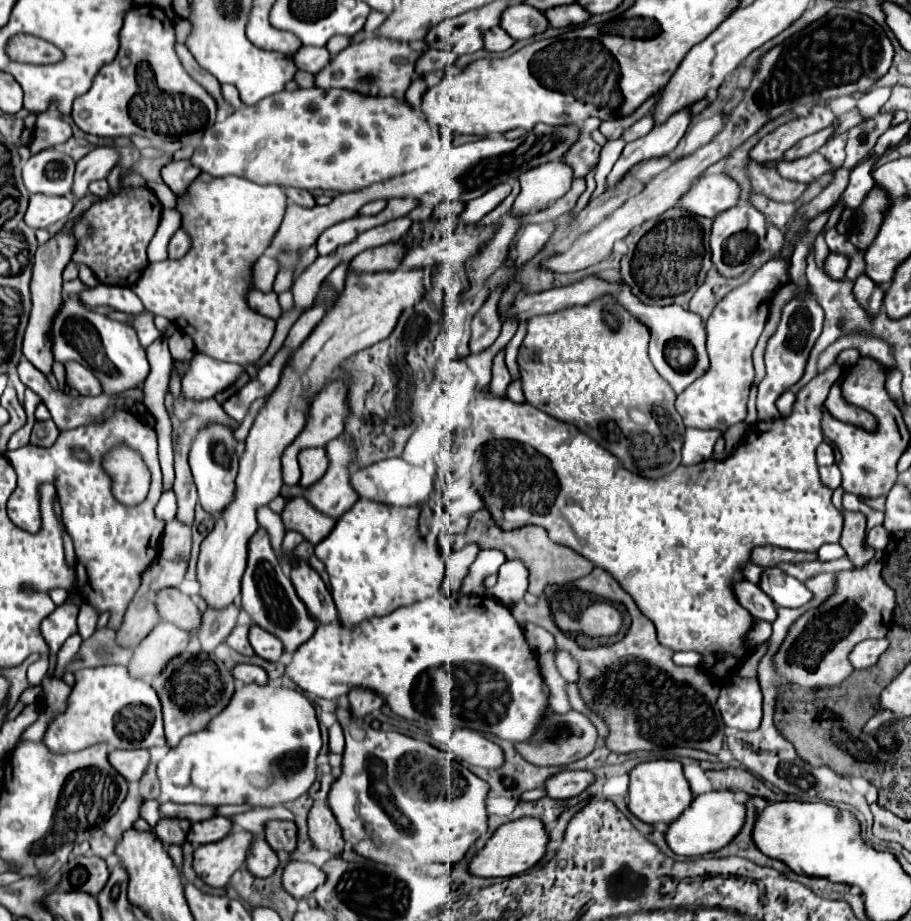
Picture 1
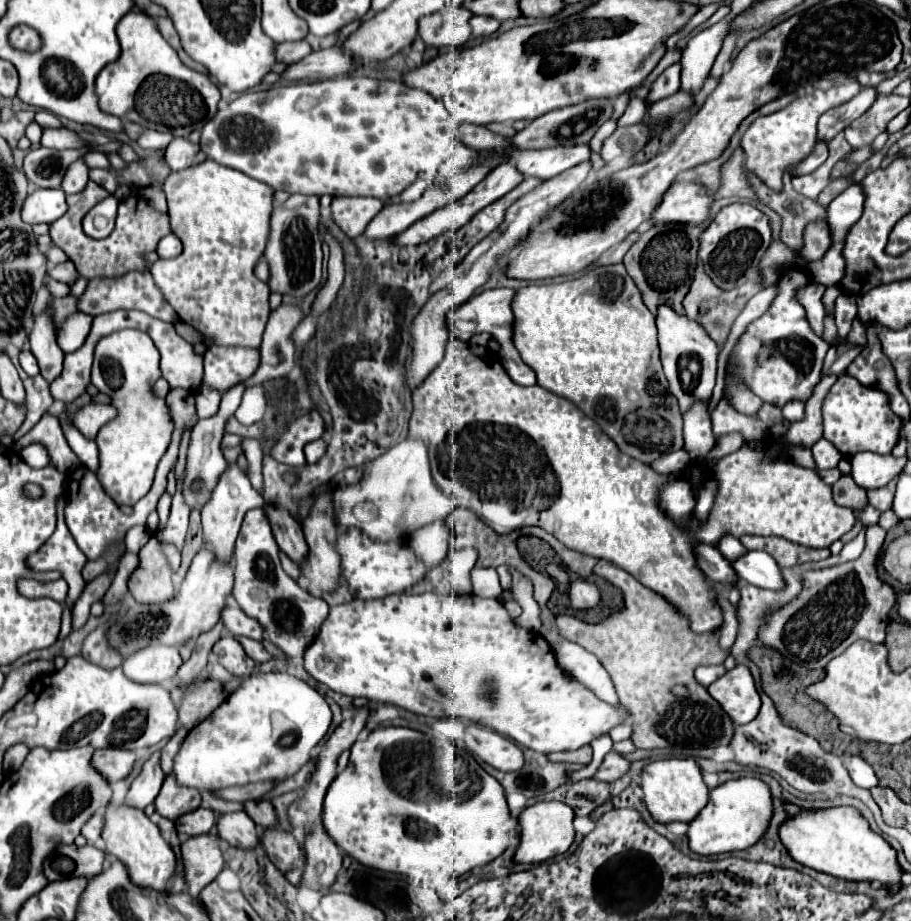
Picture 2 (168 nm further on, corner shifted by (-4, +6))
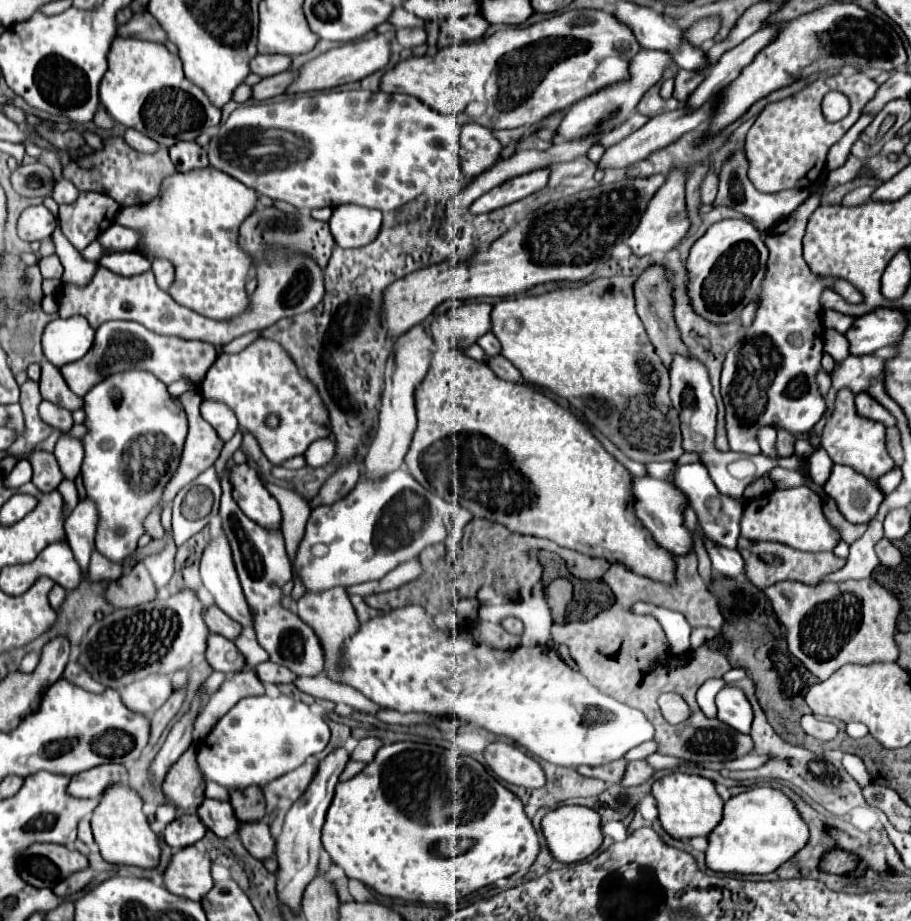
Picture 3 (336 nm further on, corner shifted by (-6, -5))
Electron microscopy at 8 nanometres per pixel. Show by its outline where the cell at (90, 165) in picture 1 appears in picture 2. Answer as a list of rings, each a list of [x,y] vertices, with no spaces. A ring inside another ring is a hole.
[[[77,160],[73,162],[73,166],[69,166],[61,188],[65,194],[77,194],[87,186],[87,182],[89,182],[89,166],[85,164],[85,160]]]

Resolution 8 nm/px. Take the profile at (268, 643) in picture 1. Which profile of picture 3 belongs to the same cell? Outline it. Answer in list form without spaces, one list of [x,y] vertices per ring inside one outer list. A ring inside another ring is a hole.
[[[209,605],[203,611],[203,621],[205,621],[205,625],[209,627],[211,633],[223,635],[227,639],[235,639],[241,633],[241,625],[231,621],[231,617],[227,617],[217,605]]]

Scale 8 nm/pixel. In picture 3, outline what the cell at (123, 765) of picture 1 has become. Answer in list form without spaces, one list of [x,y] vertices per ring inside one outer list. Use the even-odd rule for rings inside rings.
[[[113,763],[97,765],[89,771],[71,777],[67,793],[71,797],[81,797],[81,799],[99,799],[103,795],[103,789],[107,789],[107,785],[119,783],[123,771],[125,771],[123,765],[113,765]]]

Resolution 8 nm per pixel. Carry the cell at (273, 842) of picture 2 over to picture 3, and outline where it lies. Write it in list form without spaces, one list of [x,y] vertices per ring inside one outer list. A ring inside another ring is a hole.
[[[255,821],[255,823],[239,823],[237,831],[243,847],[257,859],[267,859],[271,857],[275,849],[273,835],[269,831],[269,825],[265,821]]]

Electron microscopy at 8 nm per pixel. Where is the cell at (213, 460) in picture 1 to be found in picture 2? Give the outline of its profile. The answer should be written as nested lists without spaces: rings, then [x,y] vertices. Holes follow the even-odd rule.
[[[227,462],[225,472],[219,476],[219,482],[217,482],[215,490],[211,492],[211,498],[205,502],[205,506],[201,510],[205,540],[213,548],[217,558],[231,558],[245,512],[249,512],[253,508],[263,508],[265,504],[267,502],[263,500],[263,496],[259,496],[253,490],[247,474],[237,466],[237,462]]]

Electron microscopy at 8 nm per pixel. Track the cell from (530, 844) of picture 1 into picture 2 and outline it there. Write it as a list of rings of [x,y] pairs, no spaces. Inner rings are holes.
[[[537,802],[519,814],[515,830],[519,836],[519,846],[513,854],[513,862],[517,862],[517,864],[545,862],[557,854],[567,852],[567,848],[571,846],[571,842],[575,838],[573,810],[561,802]]]

